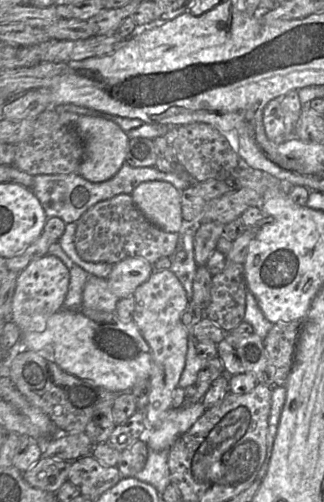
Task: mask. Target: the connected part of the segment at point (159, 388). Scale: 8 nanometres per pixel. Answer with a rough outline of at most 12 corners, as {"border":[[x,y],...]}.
{"border":[[170,269],[133,296],[152,356],[145,429],[161,424],[185,367],[188,299]]}

